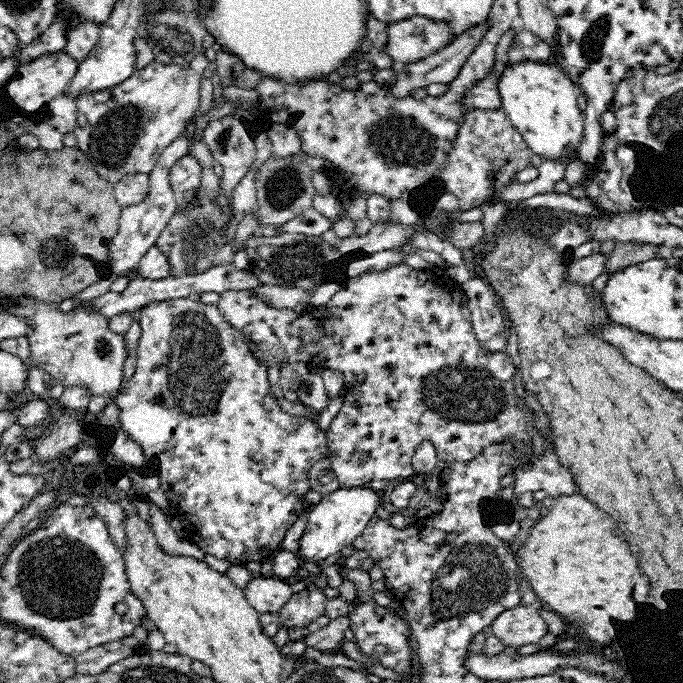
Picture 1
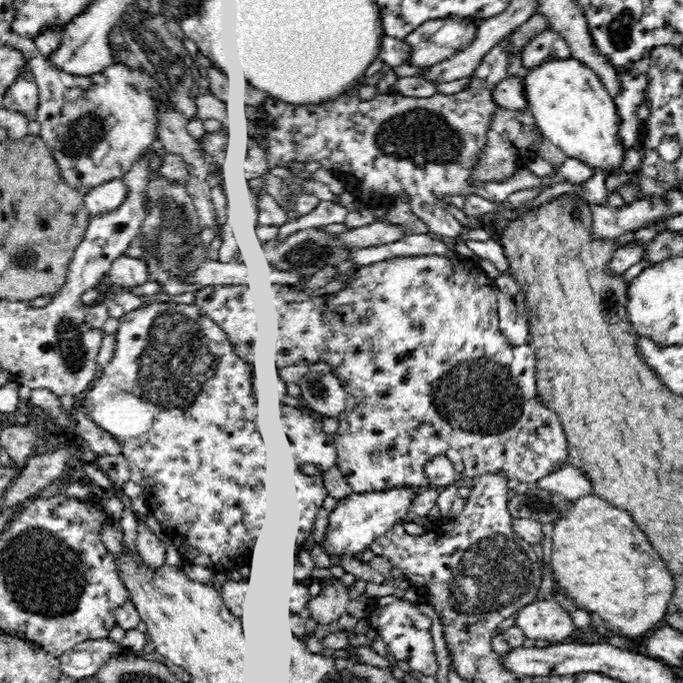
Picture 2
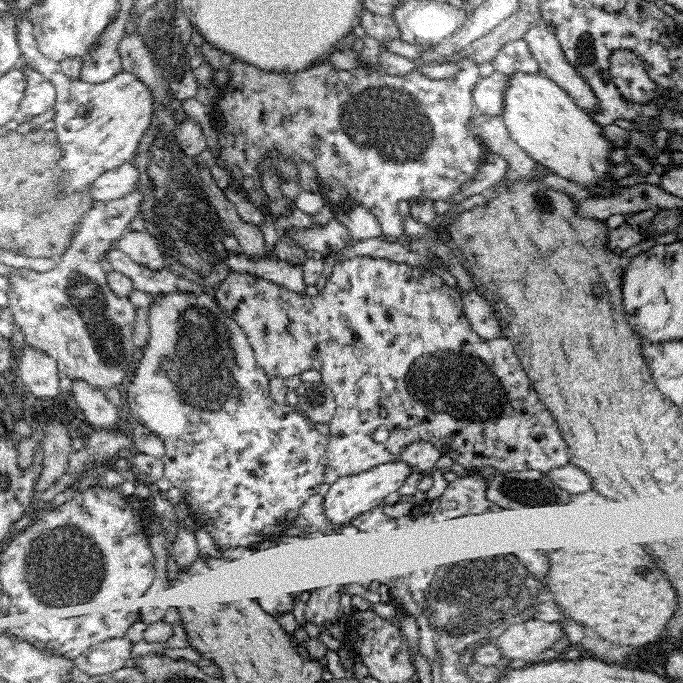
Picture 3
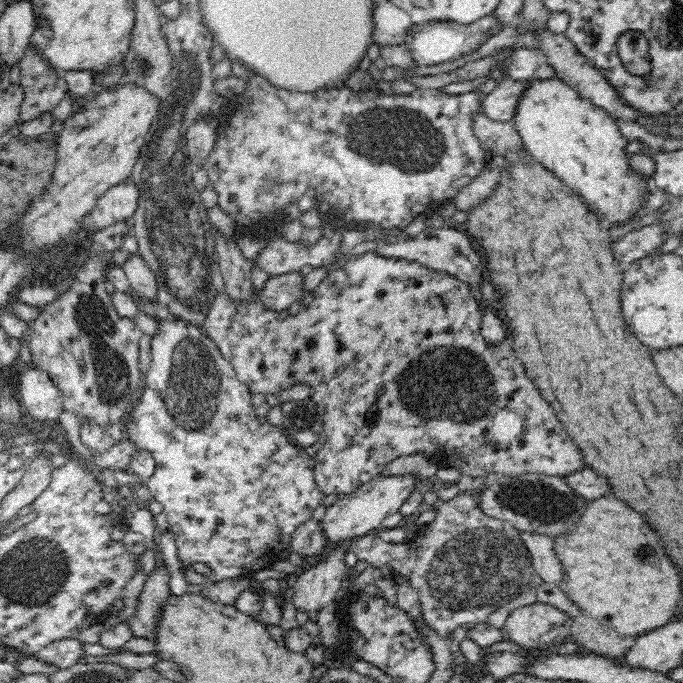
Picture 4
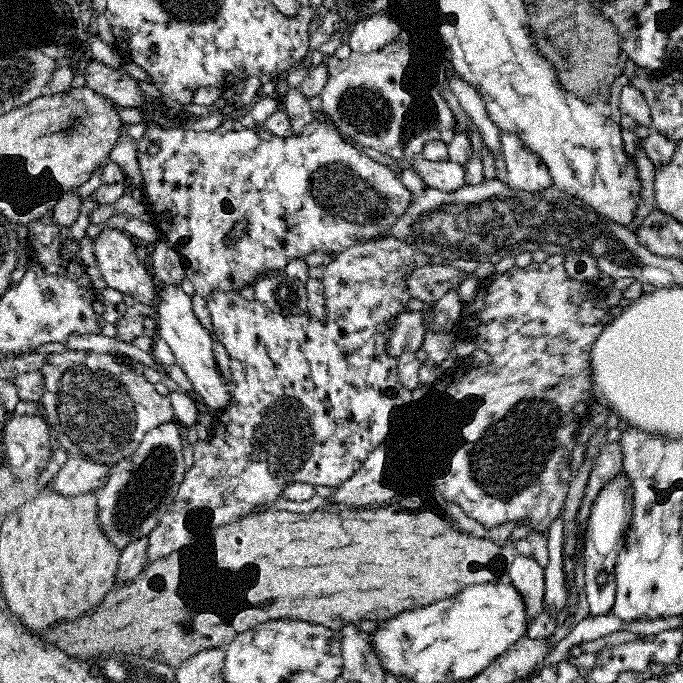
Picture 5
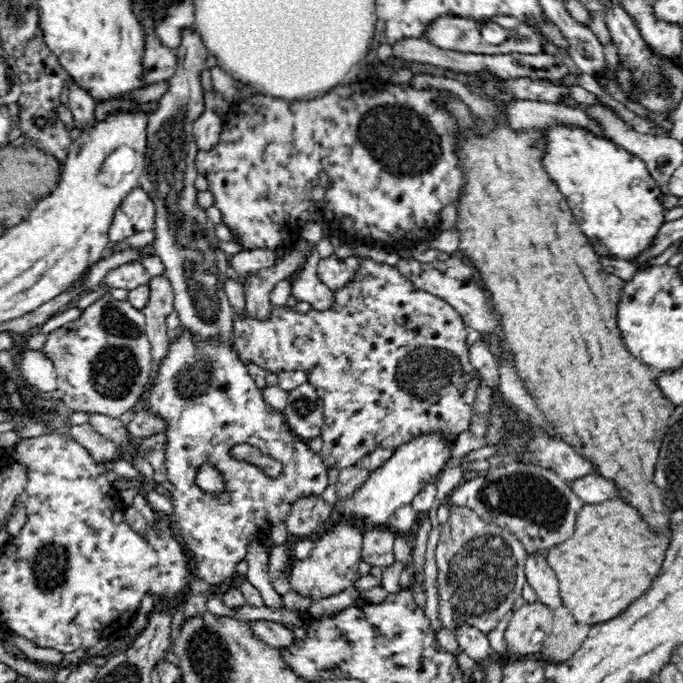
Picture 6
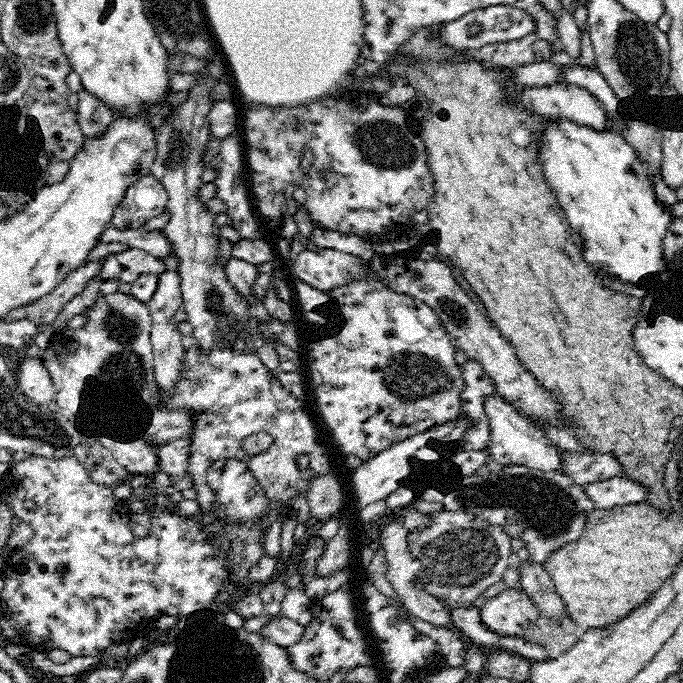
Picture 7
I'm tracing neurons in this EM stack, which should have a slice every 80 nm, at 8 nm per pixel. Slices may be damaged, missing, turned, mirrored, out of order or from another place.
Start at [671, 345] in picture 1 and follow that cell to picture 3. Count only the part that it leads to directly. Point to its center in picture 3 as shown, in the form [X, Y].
[680, 370]

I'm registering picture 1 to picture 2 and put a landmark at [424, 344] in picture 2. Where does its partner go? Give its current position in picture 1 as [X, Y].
[397, 347]

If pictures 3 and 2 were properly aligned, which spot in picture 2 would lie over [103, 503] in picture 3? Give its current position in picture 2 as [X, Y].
[68, 505]

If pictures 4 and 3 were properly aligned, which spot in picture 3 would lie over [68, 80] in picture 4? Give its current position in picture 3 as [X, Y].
[62, 75]

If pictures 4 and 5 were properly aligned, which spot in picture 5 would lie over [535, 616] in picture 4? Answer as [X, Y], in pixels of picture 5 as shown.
[36, 442]

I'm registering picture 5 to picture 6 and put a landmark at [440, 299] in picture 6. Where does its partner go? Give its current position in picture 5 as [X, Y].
[356, 466]

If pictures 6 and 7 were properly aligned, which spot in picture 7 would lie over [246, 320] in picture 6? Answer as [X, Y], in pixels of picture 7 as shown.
[260, 309]

